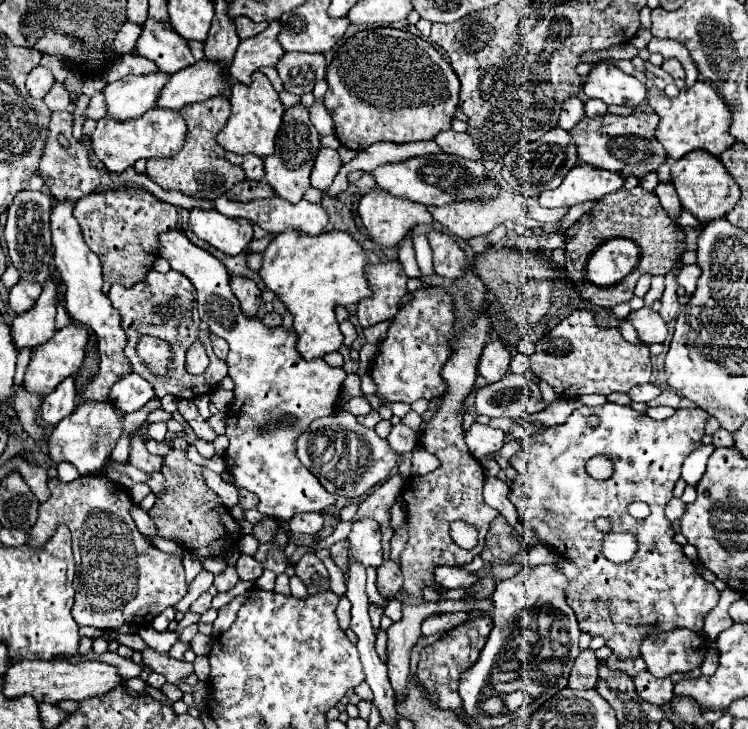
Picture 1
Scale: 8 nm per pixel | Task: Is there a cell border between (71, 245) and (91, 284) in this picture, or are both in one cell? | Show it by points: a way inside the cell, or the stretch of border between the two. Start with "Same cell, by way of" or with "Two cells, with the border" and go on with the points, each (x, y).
Same cell, by way of (77, 265)

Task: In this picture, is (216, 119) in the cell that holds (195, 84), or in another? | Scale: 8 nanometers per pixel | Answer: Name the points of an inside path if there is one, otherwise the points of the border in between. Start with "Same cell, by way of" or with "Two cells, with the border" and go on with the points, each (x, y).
Two cells, with the border (179, 111), (182, 108), (185, 108), (188, 104), (203, 102), (209, 100), (210, 98), (222, 95)

